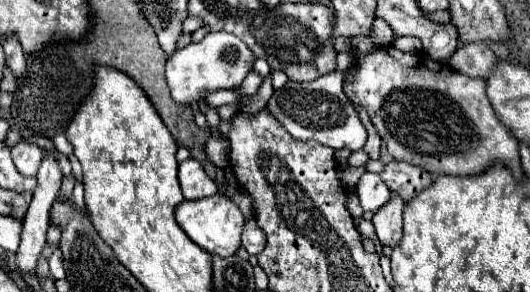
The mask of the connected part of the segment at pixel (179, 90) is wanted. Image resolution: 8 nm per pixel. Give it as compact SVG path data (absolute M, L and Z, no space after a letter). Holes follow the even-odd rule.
M225 31L207 33L199 43L191 43L185 49L175 51L167 59L167 83L171 89L171 97L179 105L187 105L187 107L191 107L193 103L199 105L203 97L215 91L239 87L247 77L247 73L253 69L253 61L255 61L255 55L239 37ZM227 49L237 49L237 59L229 61L223 55Z

